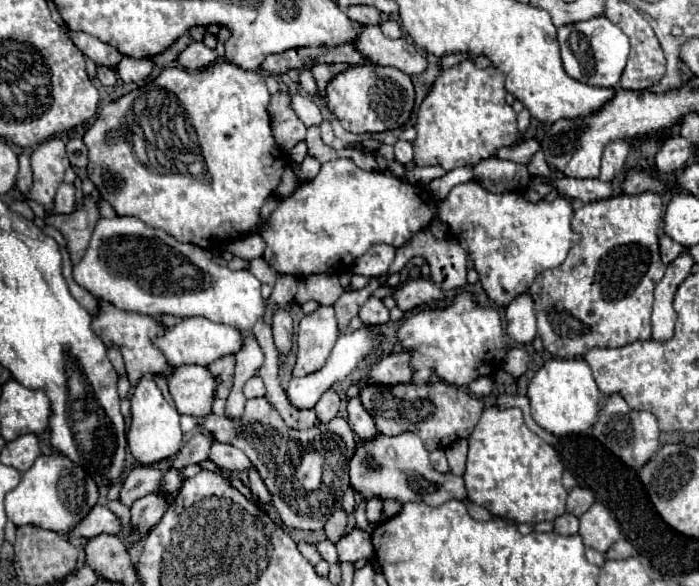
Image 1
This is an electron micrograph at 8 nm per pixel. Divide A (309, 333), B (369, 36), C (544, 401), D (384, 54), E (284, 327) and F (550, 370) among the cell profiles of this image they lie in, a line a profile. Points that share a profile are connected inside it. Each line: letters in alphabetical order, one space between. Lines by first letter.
A
B D
C F
E

